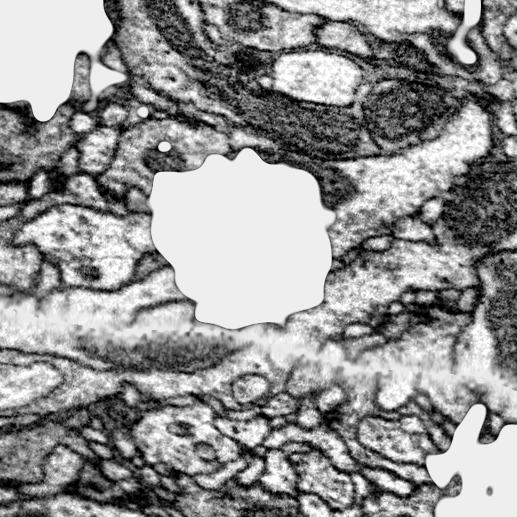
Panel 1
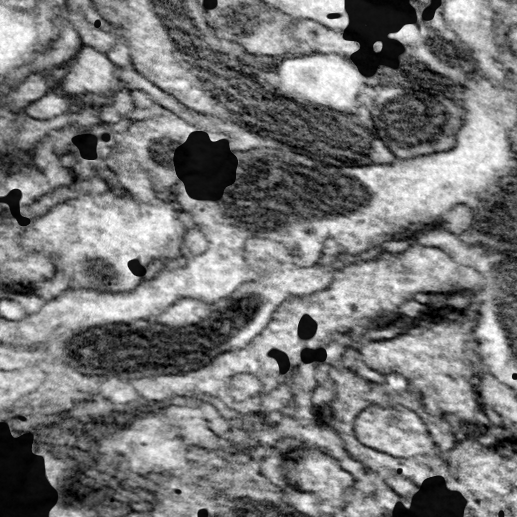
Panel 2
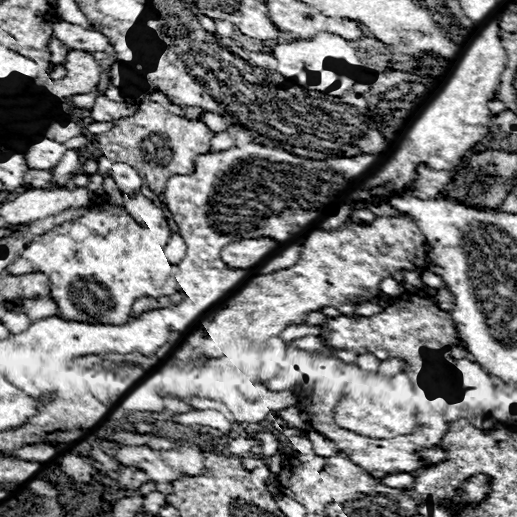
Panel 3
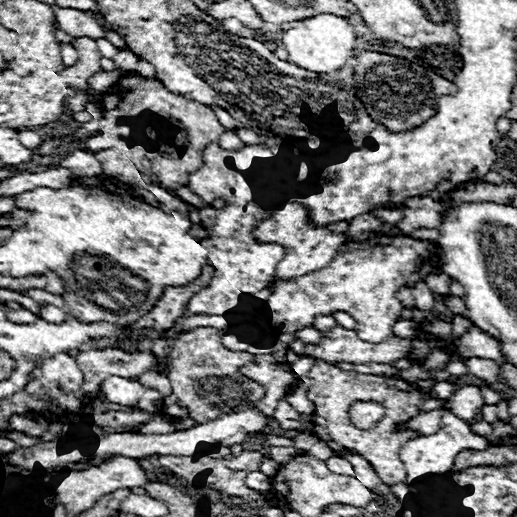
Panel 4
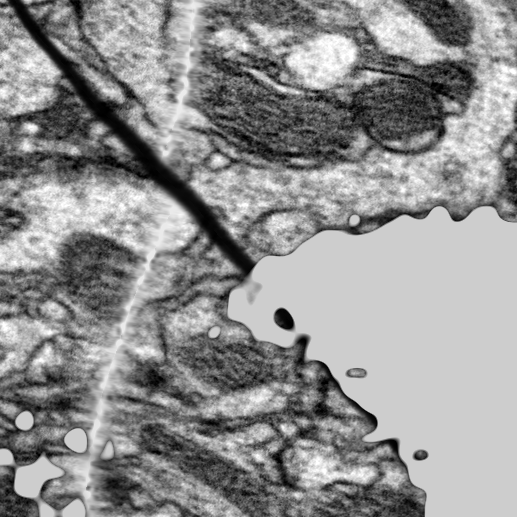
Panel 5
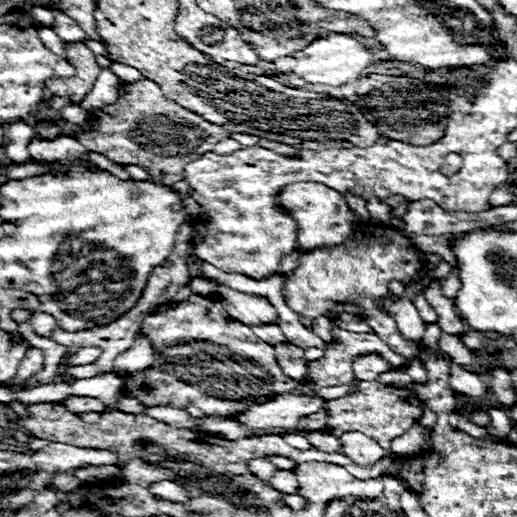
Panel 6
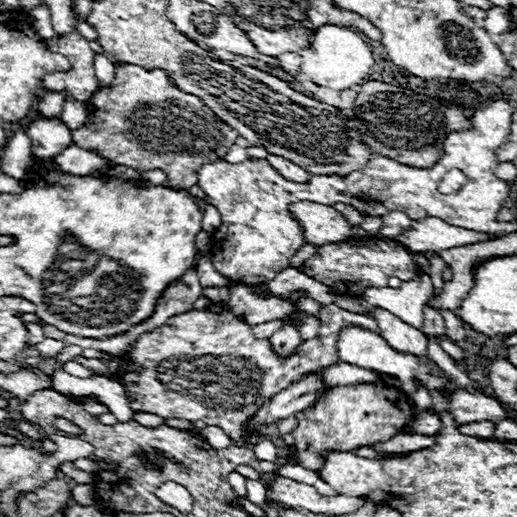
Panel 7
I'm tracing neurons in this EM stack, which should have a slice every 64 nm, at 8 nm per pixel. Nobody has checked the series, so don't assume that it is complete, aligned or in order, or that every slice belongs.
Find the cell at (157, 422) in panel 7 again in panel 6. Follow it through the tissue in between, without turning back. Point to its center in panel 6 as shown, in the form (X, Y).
(132, 407)

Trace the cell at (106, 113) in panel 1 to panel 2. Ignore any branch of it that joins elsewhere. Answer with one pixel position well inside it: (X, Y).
(123, 101)

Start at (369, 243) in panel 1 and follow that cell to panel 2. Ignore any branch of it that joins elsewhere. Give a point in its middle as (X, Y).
(395, 245)

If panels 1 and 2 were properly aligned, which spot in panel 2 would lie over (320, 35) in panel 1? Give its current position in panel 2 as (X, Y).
(319, 41)

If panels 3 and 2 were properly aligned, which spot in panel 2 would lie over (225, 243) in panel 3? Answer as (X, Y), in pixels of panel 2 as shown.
(249, 233)

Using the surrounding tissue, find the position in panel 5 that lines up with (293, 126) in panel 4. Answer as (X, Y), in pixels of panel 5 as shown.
(287, 143)

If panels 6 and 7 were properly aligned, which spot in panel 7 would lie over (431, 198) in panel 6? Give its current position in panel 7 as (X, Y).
(433, 216)

